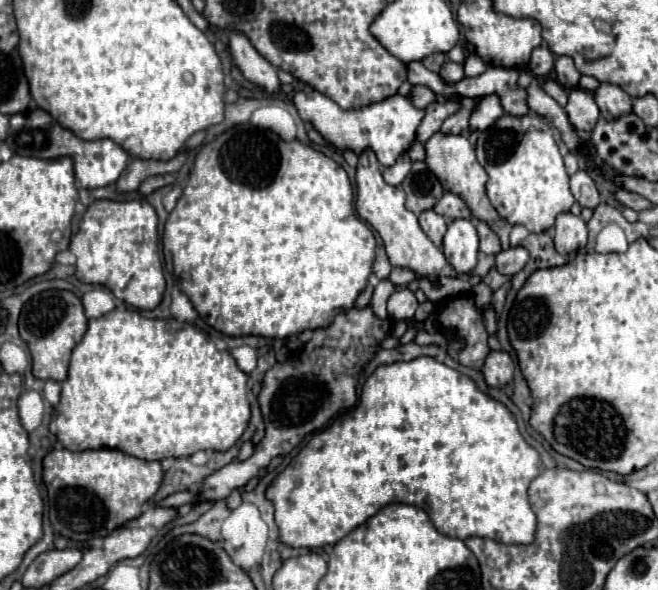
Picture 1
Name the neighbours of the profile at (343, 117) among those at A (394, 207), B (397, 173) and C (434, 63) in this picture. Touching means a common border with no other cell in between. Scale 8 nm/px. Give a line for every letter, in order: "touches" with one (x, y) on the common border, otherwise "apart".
A: touches (374, 154)
B: touches (395, 160)
C: apart

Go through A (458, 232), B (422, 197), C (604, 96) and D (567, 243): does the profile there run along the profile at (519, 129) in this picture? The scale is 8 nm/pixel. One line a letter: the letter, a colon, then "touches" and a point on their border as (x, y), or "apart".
A: apart
B: apart
C: apart
D: touches (556, 217)

